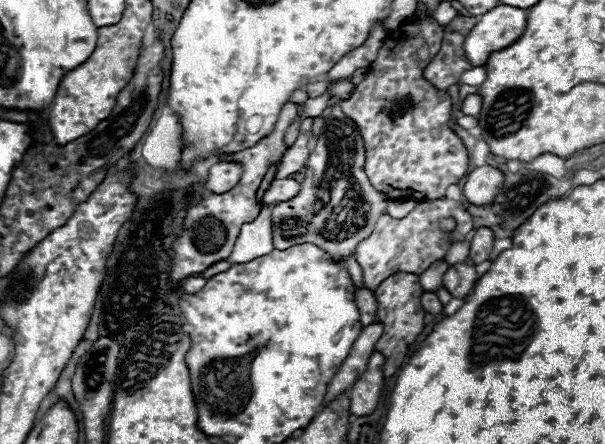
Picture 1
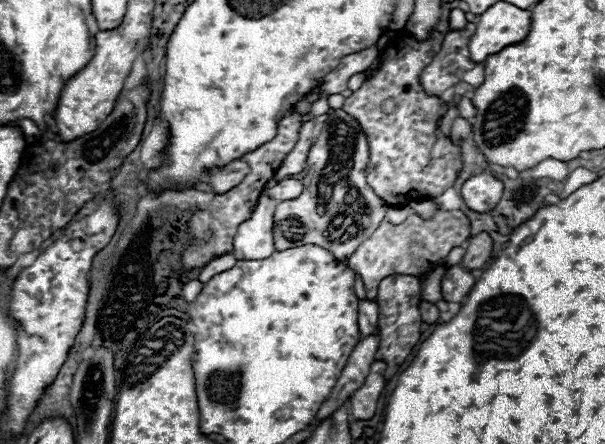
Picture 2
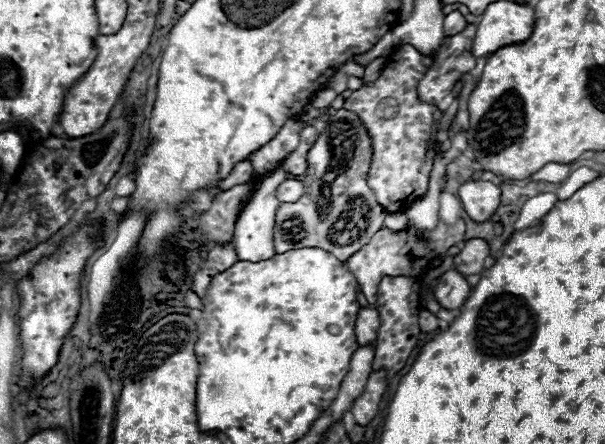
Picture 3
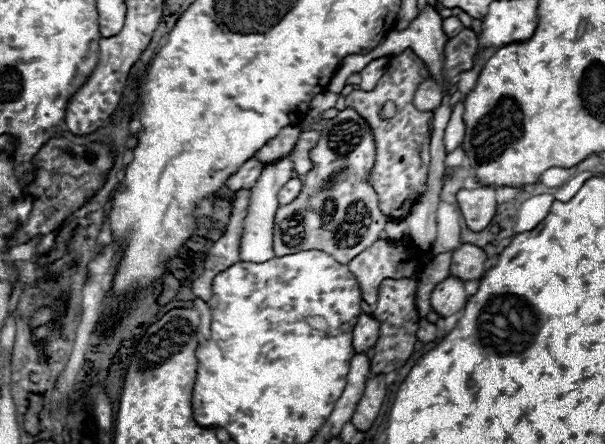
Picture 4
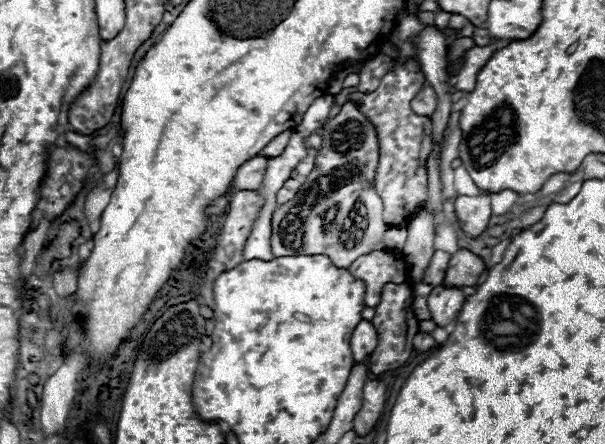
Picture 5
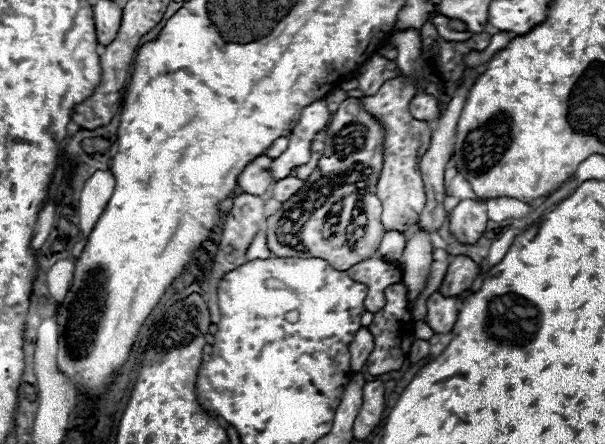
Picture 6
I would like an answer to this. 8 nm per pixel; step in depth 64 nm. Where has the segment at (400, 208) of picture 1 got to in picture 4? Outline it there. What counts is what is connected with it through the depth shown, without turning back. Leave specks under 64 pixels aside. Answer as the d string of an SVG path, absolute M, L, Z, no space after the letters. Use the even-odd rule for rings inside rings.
M388 220L384 228L384 238L392 242L400 242L406 240L406 236L408 236L408 224L404 220Z

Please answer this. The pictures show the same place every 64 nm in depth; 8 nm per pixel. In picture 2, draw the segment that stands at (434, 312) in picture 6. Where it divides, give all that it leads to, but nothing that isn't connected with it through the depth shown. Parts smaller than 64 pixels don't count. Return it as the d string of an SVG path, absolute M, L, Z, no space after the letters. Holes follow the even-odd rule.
M450 266L444 276L442 276L442 298L446 302L456 302L456 304L462 304L468 296L468 292L472 290L474 286L474 278L472 278L472 272L460 268L460 266Z

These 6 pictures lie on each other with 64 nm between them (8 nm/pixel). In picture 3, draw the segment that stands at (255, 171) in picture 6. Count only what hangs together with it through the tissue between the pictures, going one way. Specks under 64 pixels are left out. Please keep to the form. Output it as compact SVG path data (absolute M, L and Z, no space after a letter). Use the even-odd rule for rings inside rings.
M244 160L244 162L236 164L236 168L224 180L218 182L218 188L220 190L228 190L228 188L232 188L236 184L244 184L244 182L248 182L252 178L252 172L254 172L252 162L250 160Z

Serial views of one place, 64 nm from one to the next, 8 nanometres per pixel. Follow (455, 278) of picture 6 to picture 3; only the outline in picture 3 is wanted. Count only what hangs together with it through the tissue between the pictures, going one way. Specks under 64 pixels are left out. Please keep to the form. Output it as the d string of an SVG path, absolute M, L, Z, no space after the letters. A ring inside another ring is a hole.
M468 240L464 242L464 248L460 254L454 256L454 270L458 270L462 276L474 276L482 274L484 260L490 256L490 248L484 240Z

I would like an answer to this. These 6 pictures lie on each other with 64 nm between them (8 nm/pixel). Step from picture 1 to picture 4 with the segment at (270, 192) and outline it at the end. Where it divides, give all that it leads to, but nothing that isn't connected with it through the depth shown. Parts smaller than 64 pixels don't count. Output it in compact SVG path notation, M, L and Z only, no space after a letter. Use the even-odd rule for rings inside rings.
M300 178L288 180L288 184L284 184L284 188L280 188L280 192L278 192L278 202L280 204L290 204L300 194L300 188L302 188Z

